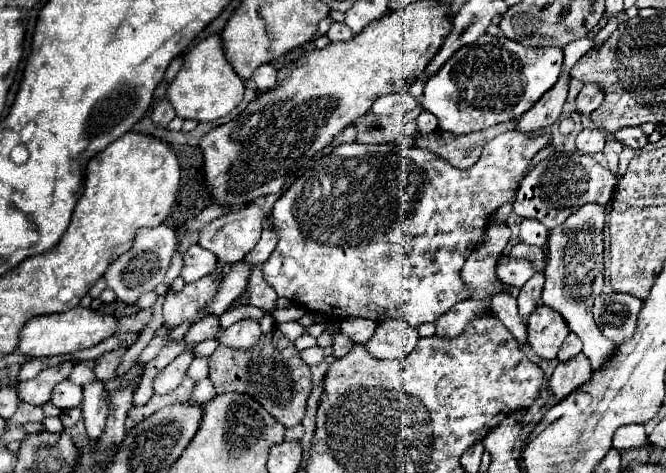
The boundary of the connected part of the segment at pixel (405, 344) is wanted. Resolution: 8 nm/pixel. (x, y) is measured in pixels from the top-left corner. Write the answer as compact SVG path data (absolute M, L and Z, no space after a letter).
M387 320L385 324L379 324L379 328L371 336L371 340L365 342L365 350L377 360L399 360L414 350L419 337L417 329L403 324L403 320Z

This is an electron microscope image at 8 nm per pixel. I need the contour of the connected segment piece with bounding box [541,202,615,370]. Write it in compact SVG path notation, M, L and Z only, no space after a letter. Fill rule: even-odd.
M589 202L575 210L563 224L549 230L549 262L545 266L545 286L541 296L543 304L557 310L569 324L569 330L581 338L583 354L591 360L593 370L597 370L615 348L615 344L601 334L589 312L595 296L603 290L603 226L605 206Z

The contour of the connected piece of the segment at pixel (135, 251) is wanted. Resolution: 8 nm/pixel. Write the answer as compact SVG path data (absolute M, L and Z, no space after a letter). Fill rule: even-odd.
M161 224L159 228L143 228L141 232L137 232L137 240L133 248L125 252L125 256L121 256L115 264L111 264L103 278L107 280L107 286L117 294L121 302L135 304L143 292L151 292L155 290L157 284L163 282L173 250L175 250L175 230L173 228L165 224Z

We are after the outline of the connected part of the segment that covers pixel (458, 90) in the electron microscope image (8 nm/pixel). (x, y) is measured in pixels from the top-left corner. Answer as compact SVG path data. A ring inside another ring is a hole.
M483 34L477 42L455 52L447 64L427 80L421 108L435 114L439 128L451 134L469 134L499 122L517 120L557 84L561 64L561 48L533 48L505 36Z

